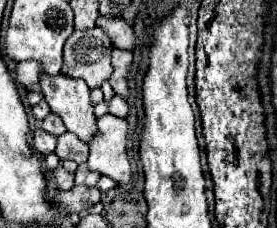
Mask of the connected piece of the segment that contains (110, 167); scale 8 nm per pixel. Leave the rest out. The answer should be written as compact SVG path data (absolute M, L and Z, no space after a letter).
M105 114L97 118L97 126L101 134L89 144L89 168L119 184L127 184L131 180L131 166L127 158L127 120Z

